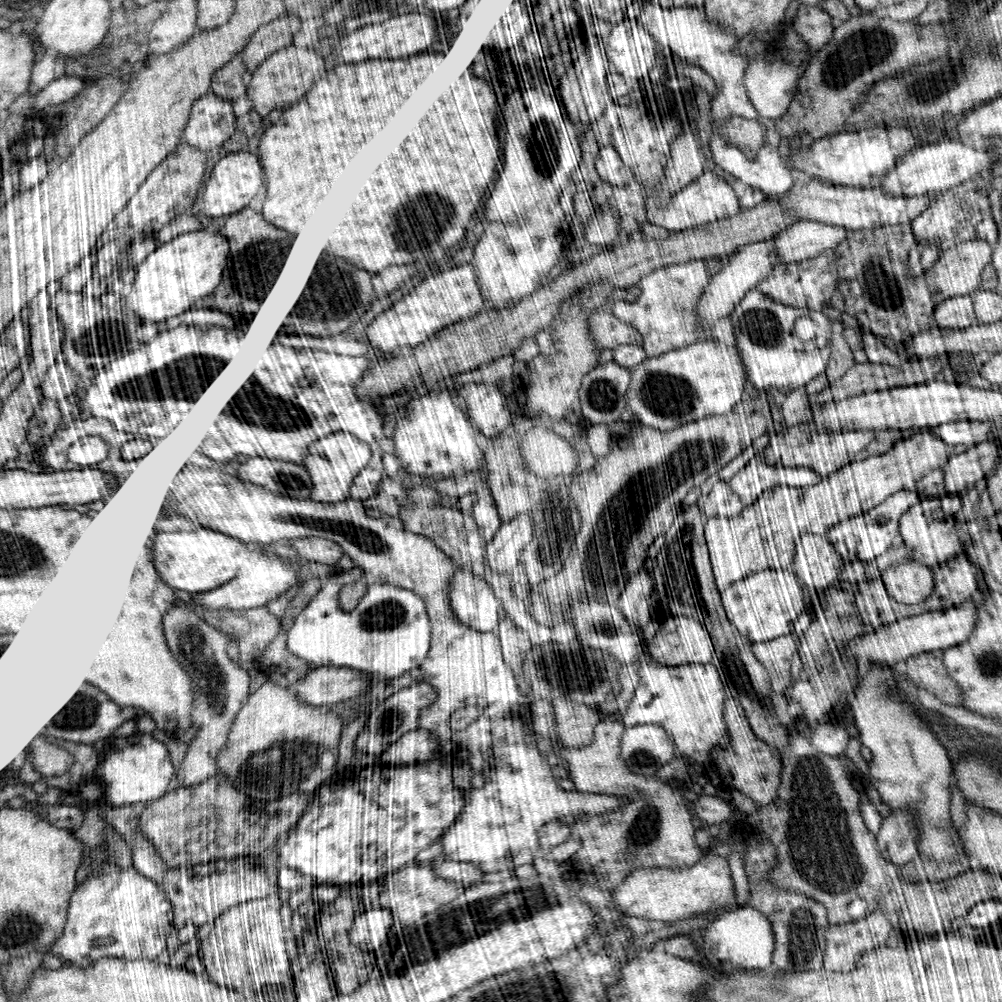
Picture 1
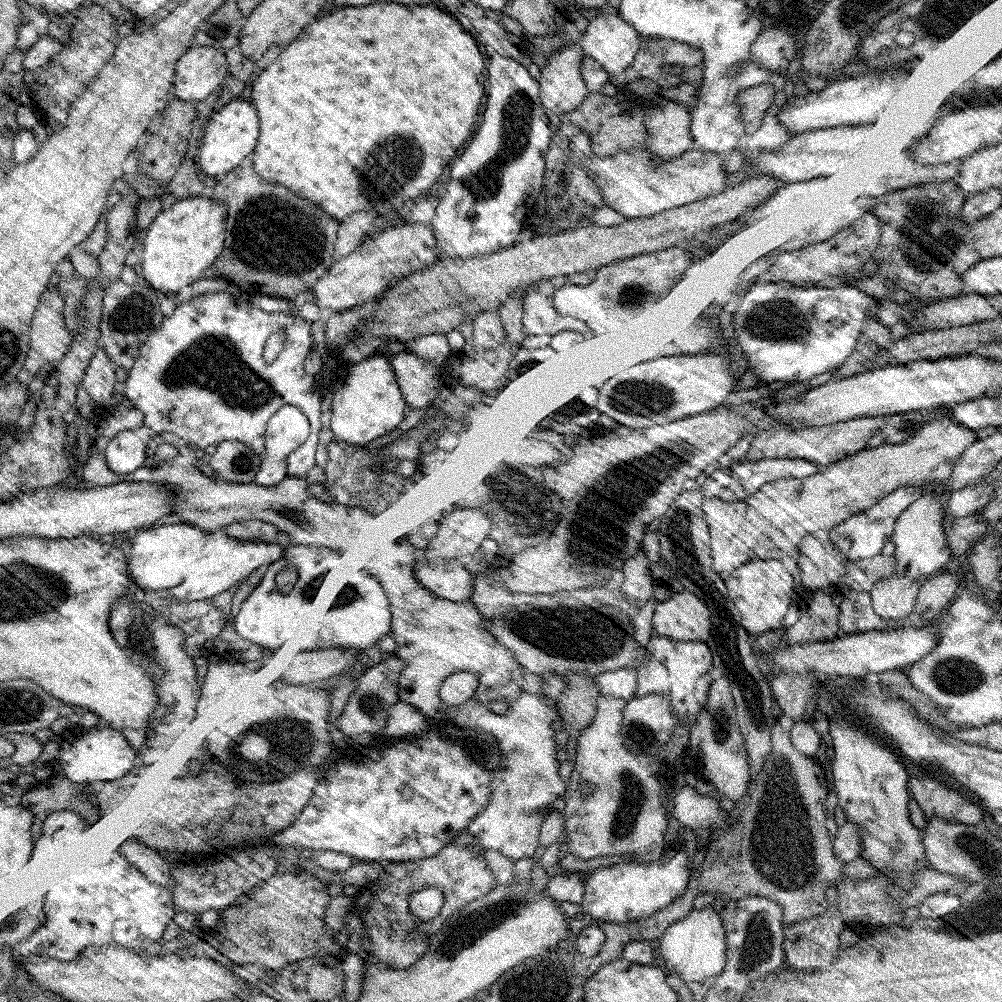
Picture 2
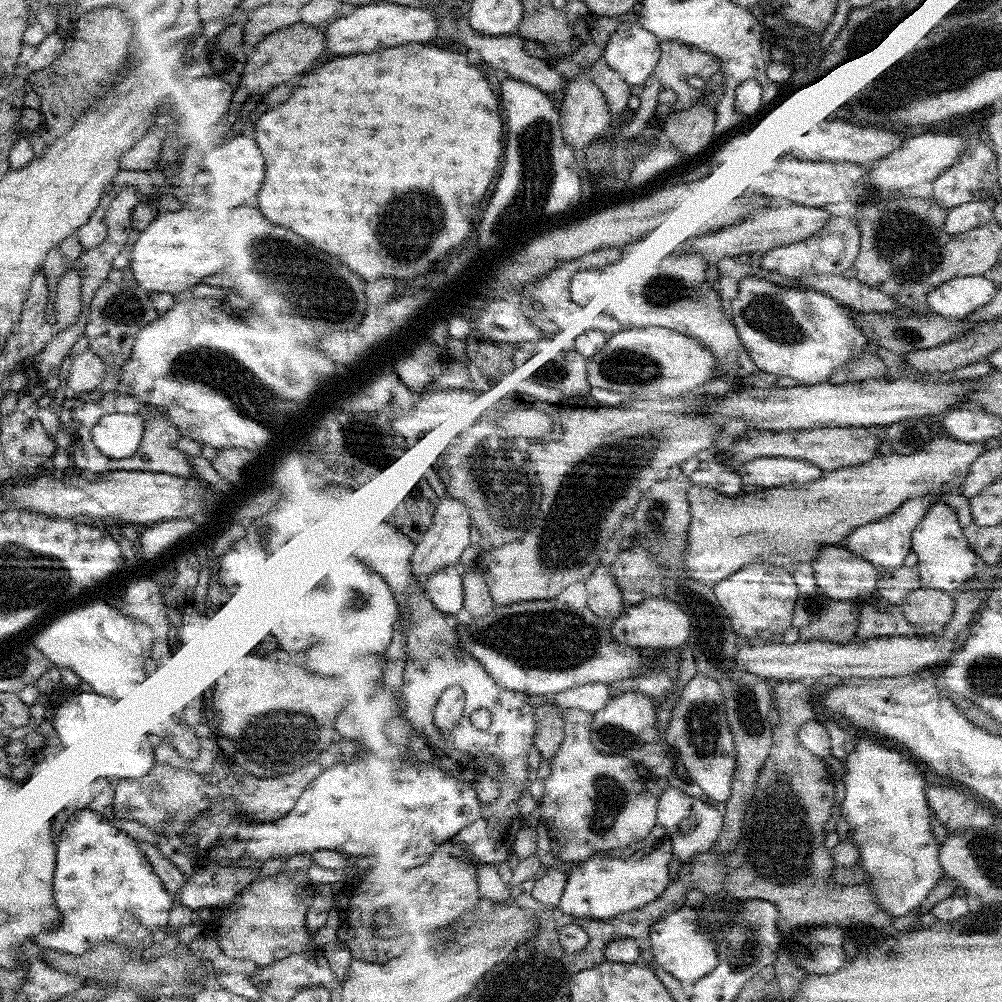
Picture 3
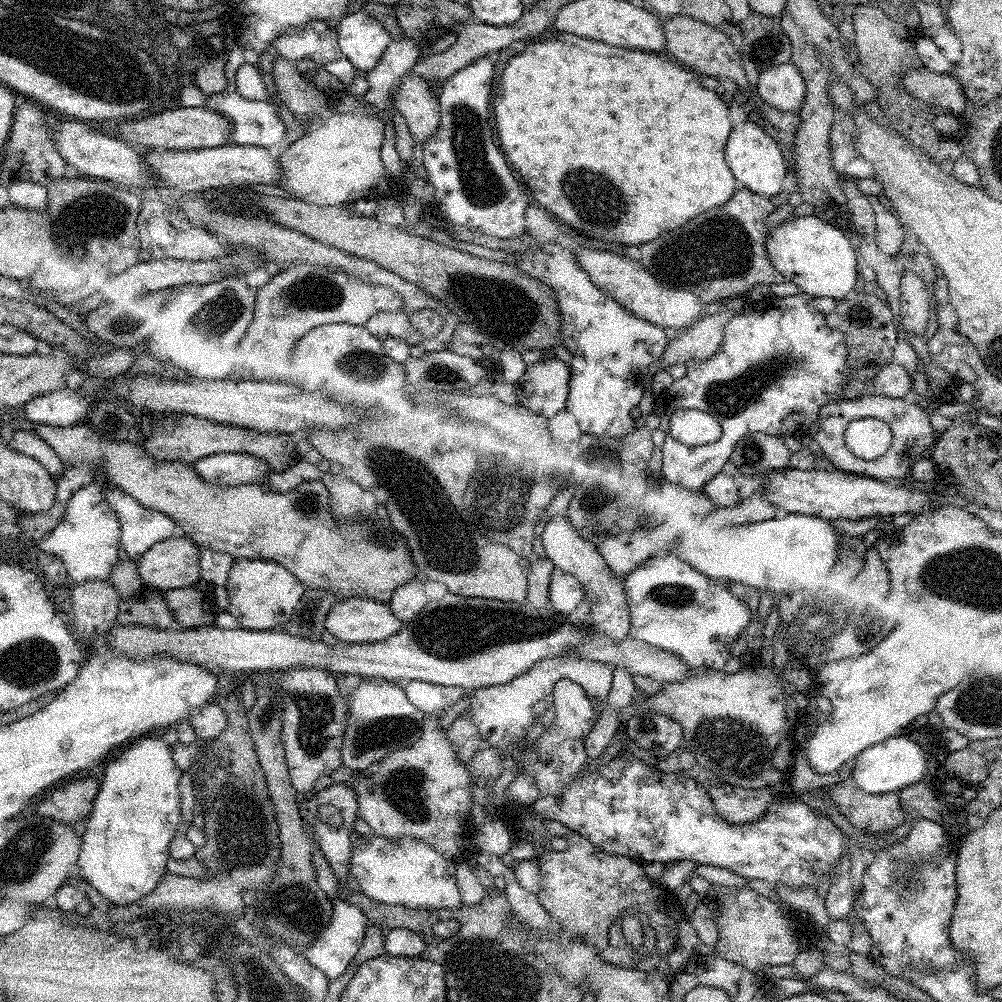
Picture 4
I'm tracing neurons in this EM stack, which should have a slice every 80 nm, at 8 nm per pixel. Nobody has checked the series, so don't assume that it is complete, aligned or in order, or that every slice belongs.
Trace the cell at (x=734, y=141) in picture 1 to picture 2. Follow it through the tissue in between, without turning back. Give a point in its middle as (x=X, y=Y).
(x=754, y=101)

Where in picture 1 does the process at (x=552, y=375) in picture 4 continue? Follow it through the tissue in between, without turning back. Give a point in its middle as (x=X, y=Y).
(x=489, y=410)

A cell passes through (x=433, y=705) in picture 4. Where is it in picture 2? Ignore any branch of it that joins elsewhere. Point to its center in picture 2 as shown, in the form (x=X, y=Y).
(x=621, y=683)

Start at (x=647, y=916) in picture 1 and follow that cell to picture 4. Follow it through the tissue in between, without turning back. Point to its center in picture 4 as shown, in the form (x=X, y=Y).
(x=412, y=875)

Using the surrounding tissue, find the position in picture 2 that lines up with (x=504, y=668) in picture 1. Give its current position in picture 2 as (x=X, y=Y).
(x=491, y=633)

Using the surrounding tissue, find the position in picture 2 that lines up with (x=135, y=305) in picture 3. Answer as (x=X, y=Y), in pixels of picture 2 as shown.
(x=144, y=310)

